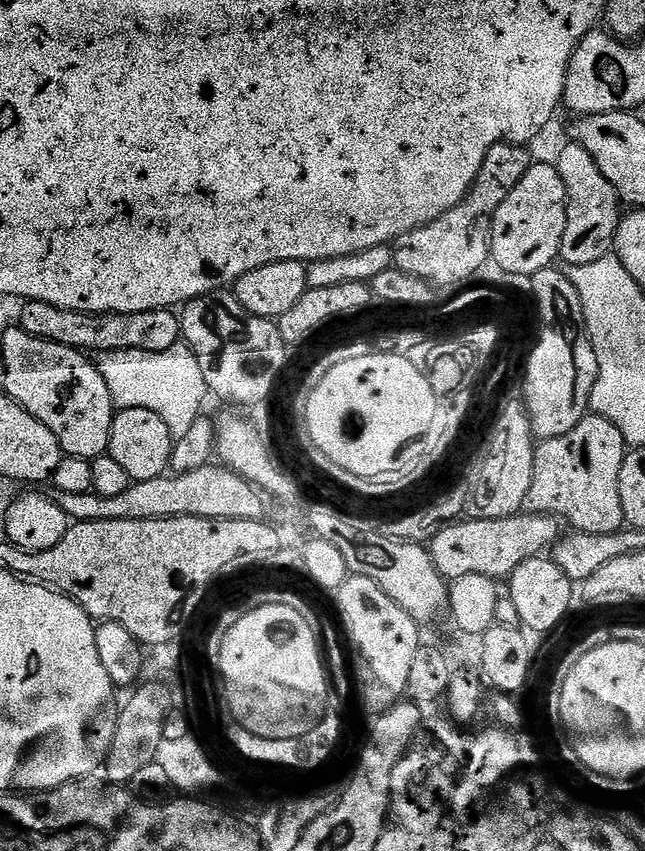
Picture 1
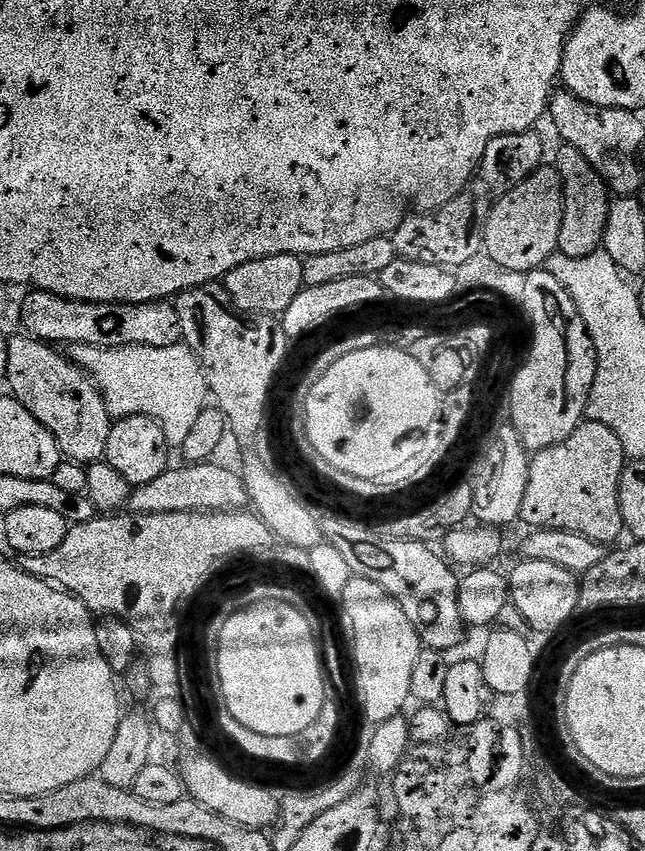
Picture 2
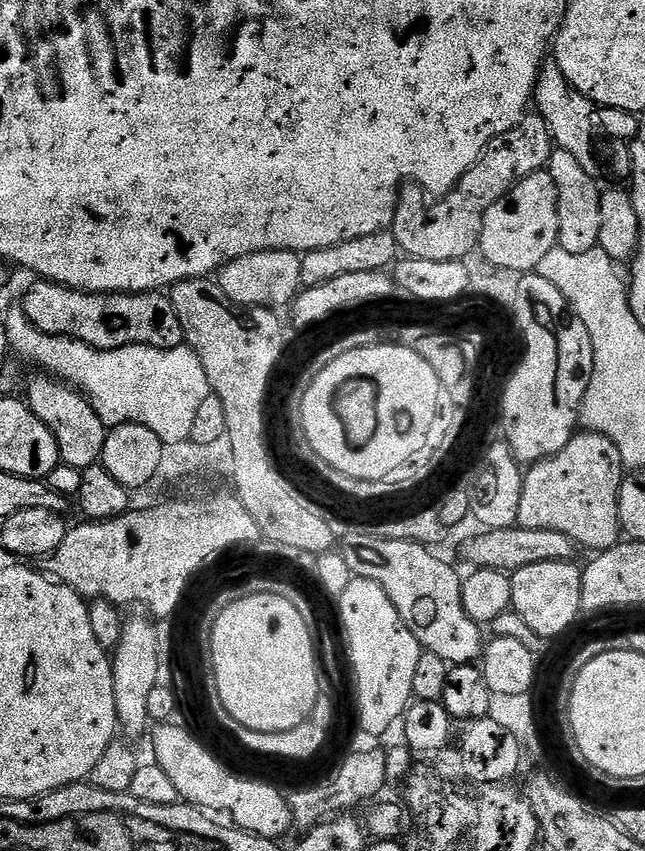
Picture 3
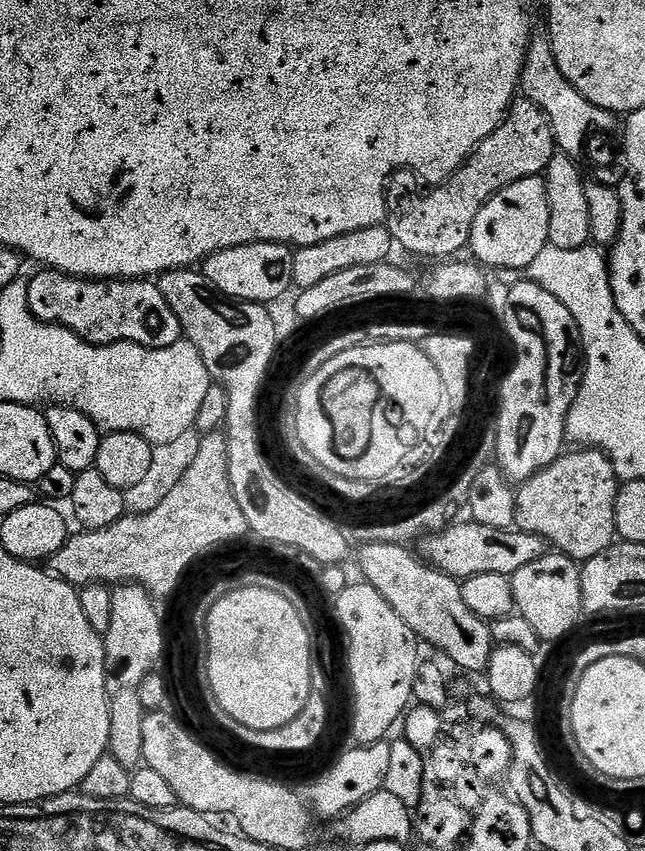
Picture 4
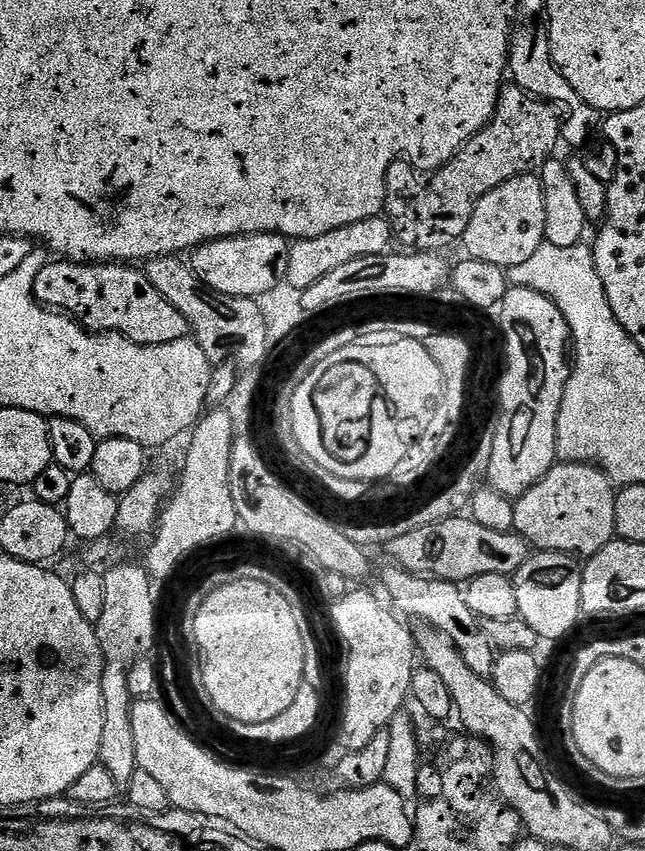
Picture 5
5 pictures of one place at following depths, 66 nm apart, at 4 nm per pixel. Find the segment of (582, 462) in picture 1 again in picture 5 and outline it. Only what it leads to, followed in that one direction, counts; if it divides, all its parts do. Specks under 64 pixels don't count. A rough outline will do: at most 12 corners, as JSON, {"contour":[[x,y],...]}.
{"contour":[[557,462],[515,497],[536,552],[587,558],[616,536],[601,468]]}

